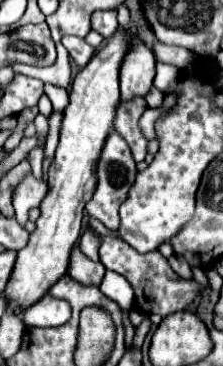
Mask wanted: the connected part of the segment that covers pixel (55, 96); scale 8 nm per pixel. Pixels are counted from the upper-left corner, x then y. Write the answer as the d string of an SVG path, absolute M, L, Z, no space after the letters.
M45 85L45 95L51 99L55 111L63 111L65 109L67 99L69 99L69 93L65 89L55 87L55 85Z

